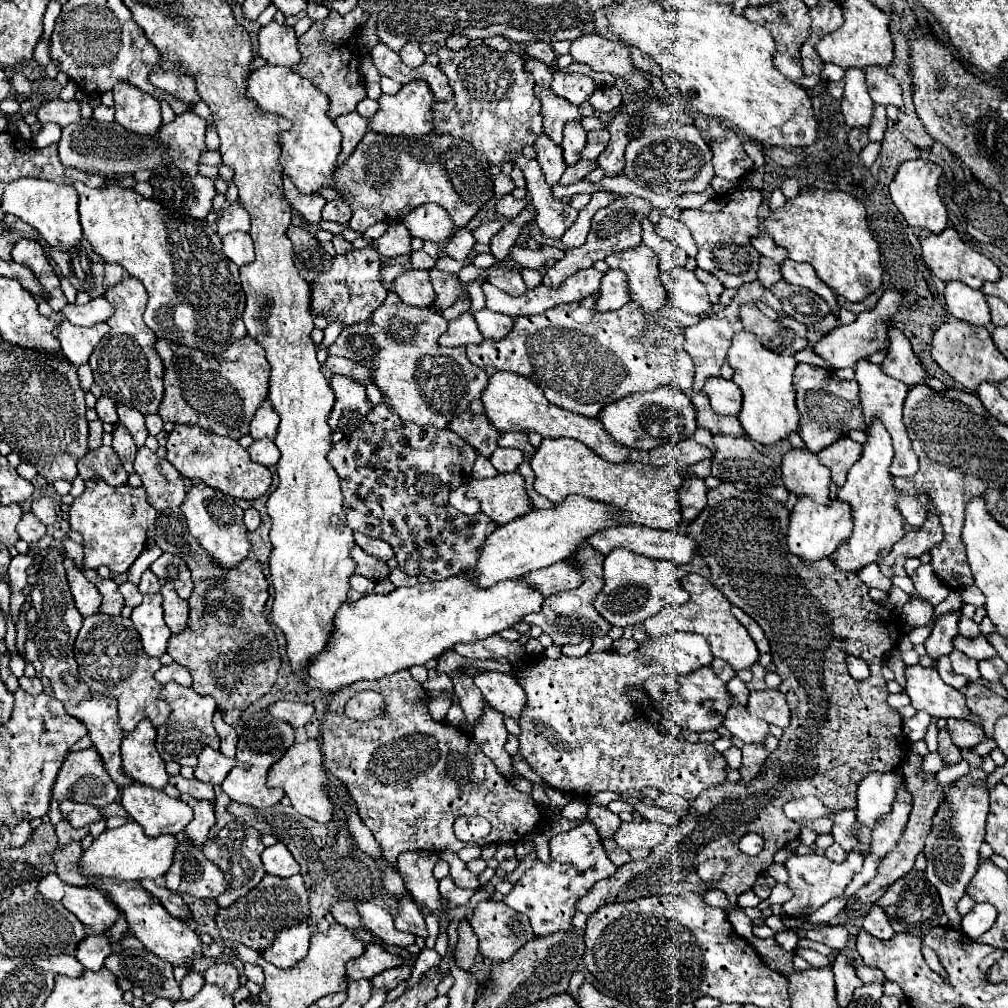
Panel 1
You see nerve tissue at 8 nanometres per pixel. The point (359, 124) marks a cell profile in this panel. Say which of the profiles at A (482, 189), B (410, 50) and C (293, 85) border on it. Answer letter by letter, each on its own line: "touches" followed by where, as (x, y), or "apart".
A: touches (355, 149)
B: apart
C: touches (339, 142)

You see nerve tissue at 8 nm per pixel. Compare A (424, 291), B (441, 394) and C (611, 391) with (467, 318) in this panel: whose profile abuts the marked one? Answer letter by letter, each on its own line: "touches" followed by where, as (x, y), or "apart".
A: apart
B: touches (445, 345)
C: touches (475, 343)

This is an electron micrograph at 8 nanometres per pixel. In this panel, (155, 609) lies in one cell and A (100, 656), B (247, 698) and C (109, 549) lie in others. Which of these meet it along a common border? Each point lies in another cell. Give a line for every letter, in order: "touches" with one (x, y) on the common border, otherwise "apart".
A: touches (140, 640)
B: touches (167, 642)
C: apart

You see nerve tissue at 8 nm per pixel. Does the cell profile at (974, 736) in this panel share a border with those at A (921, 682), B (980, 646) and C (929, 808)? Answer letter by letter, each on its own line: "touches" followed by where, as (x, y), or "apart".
A: touches (958, 718)
B: apart
C: apart

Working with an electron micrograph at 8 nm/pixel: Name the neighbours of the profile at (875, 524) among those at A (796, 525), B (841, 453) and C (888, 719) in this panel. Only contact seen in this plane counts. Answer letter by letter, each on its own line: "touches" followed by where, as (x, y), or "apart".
A: touches (852, 523)
B: touches (850, 467)
C: touches (840, 568)

